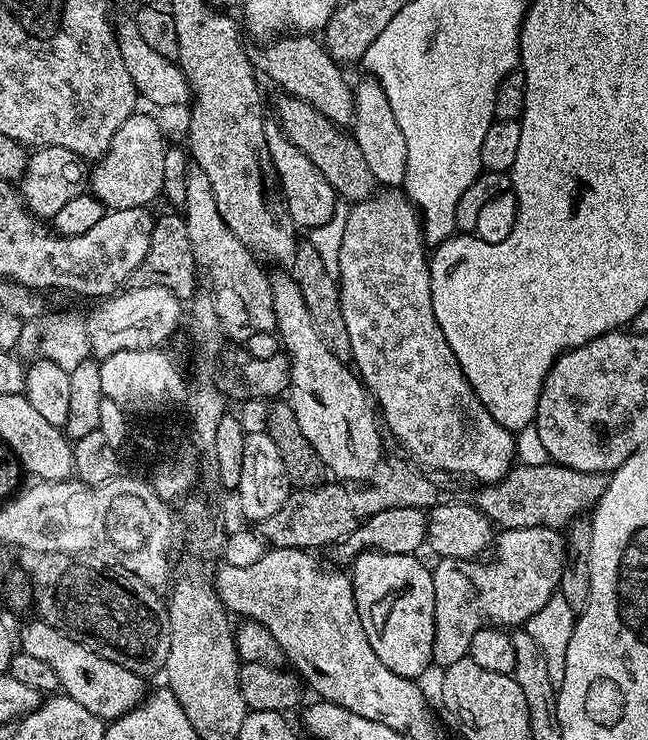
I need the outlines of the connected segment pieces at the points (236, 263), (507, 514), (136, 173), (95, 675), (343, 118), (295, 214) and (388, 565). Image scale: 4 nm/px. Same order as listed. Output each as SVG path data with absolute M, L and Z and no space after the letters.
M198 170L188 173L186 182L186 198L183 207L188 208L186 219L190 246L194 250L197 269L208 275L208 280L224 296L212 296L212 304L220 319L223 335L233 336L238 342L244 342L251 335L275 329L276 319L272 306L272 283L269 273L259 268L257 257L222 222L222 214L218 214L218 206L214 203L214 190L210 190L210 182L206 174Z
M555 462L543 463L514 466L502 479L477 487L476 509L500 530L520 527L562 530L600 501L606 487L601 473L570 470Z
M143 110L133 112L110 142L106 154L95 161L90 172L90 192L100 199L105 209L148 208L151 200L163 193L162 162L164 161L164 132Z
M32 618L21 632L19 629L18 648L48 663L54 669L54 674L58 674L63 695L78 702L78 706L86 706L90 714L105 722L117 720L131 708L137 708L146 695L145 677L134 670L126 670L126 666L118 666L118 662L110 662L110 658L102 658L102 654L94 654L82 646L82 642L62 634L62 630L39 618Z
M288 35L273 39L269 43L273 43L269 48L262 49L260 57L255 57L255 67L261 73L264 71L281 88L279 90L281 93L296 96L302 102L314 106L314 110L330 118L330 122L341 126L351 125L354 114L354 98L352 97L354 88L351 83L348 85L348 80L344 77L345 69L330 59L323 43L315 35Z
M265 119L264 133L268 147L266 160L271 171L272 168L276 171L276 180L280 183L278 192L284 199L287 219L289 221L292 219L291 223L297 229L300 227L303 230L330 222L330 218L338 212L338 207L336 207L338 197L336 191L330 186L330 182L326 182L322 170L318 170L318 166L314 166L314 162L310 162L310 158L306 158L306 154L302 154L302 150L298 150L298 146L294 146L294 142L290 142L290 138L286 138L286 134L280 129L279 123L275 119Z
M359 552L351 561L350 575L354 602L358 606L358 618L362 618L362 630L366 630L366 638L370 638L370 646L374 646L374 654L382 658L385 666L390 666L394 674L405 676L407 680L416 680L427 670L432 661L434 644L434 582L433 569L415 555L386 554L385 552Z

